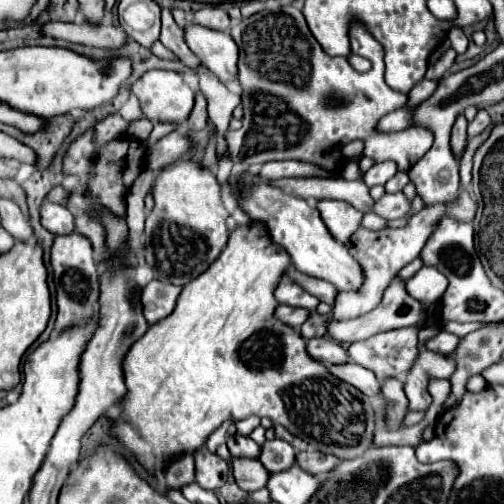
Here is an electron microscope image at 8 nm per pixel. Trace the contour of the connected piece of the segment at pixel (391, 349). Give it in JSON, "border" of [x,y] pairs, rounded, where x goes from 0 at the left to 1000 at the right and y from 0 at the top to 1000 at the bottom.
{"border":[[[835,647],[768,657],[728,677],[696,681],[688,692],[692,712],[736,732],[752,756],[800,748],[823,720],[823,708],[831,708],[827,683]]]}

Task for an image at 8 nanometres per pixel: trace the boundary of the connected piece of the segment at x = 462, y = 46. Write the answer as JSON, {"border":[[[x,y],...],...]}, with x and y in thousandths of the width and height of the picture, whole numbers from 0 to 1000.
{"border":[[[899,50],[895,54],[895,62],[891,62],[891,81],[895,81],[895,93],[907,101],[907,105],[919,105],[923,97],[927,97],[927,73],[923,73],[923,65],[919,65],[919,58],[915,54],[907,54],[907,50]]]}

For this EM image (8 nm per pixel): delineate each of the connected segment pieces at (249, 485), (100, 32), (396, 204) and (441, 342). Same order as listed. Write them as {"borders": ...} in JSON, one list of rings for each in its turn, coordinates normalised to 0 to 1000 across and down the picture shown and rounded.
{"borders":[[[[462,907],[458,911],[458,931],[462,931],[462,946],[470,954],[470,962],[490,974],[502,978],[518,966],[526,966],[530,958],[530,931],[522,931],[522,923],[510,911],[494,911],[494,907]]],[[[93,46],[85,54],[85,69],[109,73],[109,77],[129,77],[141,85],[157,89],[181,89],[196,97],[240,97],[252,89],[252,65],[228,50],[181,50],[181,46]]],[[[800,383],[760,387],[740,411],[740,423],[756,427],[760,435],[808,435],[815,419],[815,399]]],[[[875,657],[871,665],[855,669],[855,677],[843,677],[843,688],[863,696],[863,700],[879,700],[879,704],[895,704],[903,696],[911,681],[911,669],[899,665],[899,661],[887,661],[887,657]]]]}

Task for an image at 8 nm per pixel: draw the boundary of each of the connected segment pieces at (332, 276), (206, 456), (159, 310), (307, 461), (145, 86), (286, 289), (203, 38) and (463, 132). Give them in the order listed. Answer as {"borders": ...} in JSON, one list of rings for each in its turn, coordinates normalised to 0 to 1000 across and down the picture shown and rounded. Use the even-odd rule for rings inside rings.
{"borders":[[[[482,343],[474,351],[458,347],[454,359],[458,375],[474,383],[474,407],[498,427],[502,438],[518,438],[530,446],[538,470],[546,482],[562,486],[569,502],[577,506],[577,518],[593,542],[609,542],[617,550],[645,554],[669,569],[669,577],[696,577],[716,573],[720,565],[720,538],[712,534],[712,522],[688,502],[688,490],[665,470],[657,470],[653,454],[645,450],[633,415],[621,411],[621,403],[601,399],[601,391],[585,391],[554,371],[538,371],[530,363],[514,363],[510,347]]],[[[399,887],[387,899],[387,927],[391,927],[391,942],[387,954],[415,974],[435,974],[454,942],[454,923],[450,915],[442,915],[438,907],[423,903],[411,895],[411,887]]],[[[319,558],[292,562],[280,581],[280,605],[284,605],[284,625],[292,629],[292,641],[300,645],[327,633],[347,613],[355,581],[359,581],[359,569],[347,569],[339,562],[319,562]]],[[[597,895],[597,899],[589,899],[585,919],[617,942],[649,942],[669,923],[669,911],[661,903],[637,899],[637,895]]],[[[292,141],[260,169],[260,181],[300,240],[363,244],[387,204],[383,177],[351,141]]],[[[558,558],[550,577],[546,577],[546,589],[554,601],[562,605],[581,605],[581,609],[605,609],[613,617],[625,617],[633,593],[617,581],[609,581],[601,569],[585,565],[585,558]]],[[[379,46],[367,54],[367,85],[395,113],[399,129],[411,133],[431,157],[470,157],[474,97],[466,81],[458,81],[454,65]]],[[[911,228],[895,256],[895,296],[907,315],[915,312],[923,288],[927,288],[927,236],[923,236],[923,228]]]]}

